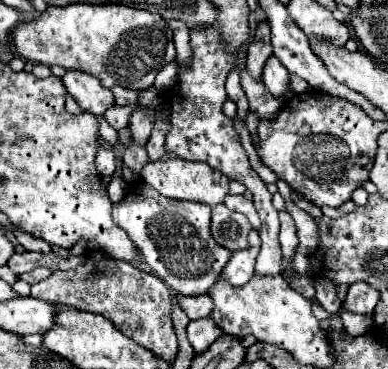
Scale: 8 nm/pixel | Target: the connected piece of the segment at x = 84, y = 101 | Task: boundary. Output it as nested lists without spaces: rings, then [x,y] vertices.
[[[69,69],[63,75],[63,83],[65,83],[69,95],[77,101],[77,105],[83,111],[103,115],[105,109],[109,109],[109,105],[115,103],[111,89],[103,87],[95,75]]]

